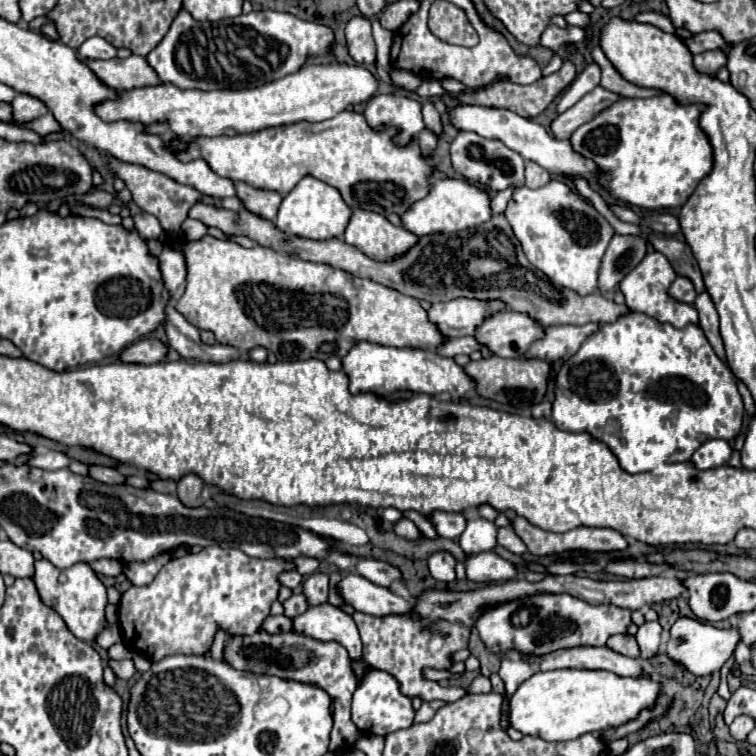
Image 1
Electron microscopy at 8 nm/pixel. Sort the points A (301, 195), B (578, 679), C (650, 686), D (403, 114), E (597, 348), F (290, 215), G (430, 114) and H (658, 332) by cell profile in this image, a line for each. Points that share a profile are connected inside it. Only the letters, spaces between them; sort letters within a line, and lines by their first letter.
A F
B C
D
E H
G

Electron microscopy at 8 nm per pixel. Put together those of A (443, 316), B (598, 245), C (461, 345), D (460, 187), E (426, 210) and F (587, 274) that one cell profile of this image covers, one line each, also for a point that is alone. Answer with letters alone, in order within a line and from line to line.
A
B F
C
D E

